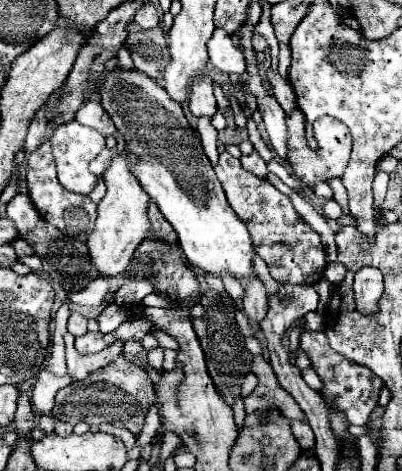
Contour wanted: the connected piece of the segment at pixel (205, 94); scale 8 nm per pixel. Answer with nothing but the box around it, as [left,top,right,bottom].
[189,75,217,117]

